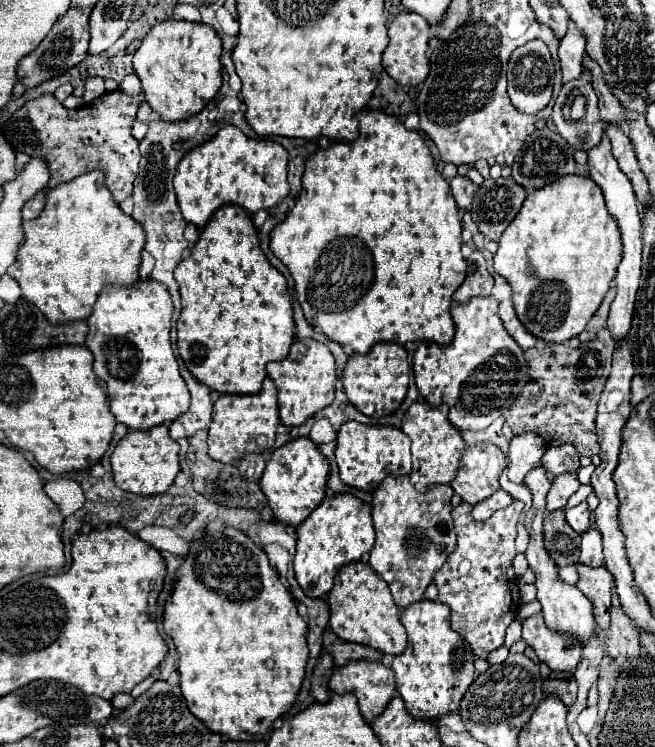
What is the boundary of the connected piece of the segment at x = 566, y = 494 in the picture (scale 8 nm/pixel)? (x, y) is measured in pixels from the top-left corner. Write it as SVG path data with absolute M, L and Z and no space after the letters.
M570 472L570 474L560 474L552 480L552 488L548 492L548 498L546 498L546 510L548 512L554 512L554 510L560 510L564 508L564 504L568 502L568 498L580 488L580 482L576 478L576 472Z

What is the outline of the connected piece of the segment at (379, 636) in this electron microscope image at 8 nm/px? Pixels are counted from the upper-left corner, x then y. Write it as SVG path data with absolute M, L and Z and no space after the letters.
M354 562L344 566L336 574L334 588L328 594L330 604L330 628L332 632L356 644L372 646L380 654L396 656L406 650L406 630L400 624L400 608L394 604L394 598L388 590L388 584L370 568L370 564Z

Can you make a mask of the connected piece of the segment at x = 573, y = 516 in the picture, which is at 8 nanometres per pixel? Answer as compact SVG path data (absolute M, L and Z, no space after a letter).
M582 502L570 510L566 510L566 520L568 524L578 532L578 534L584 534L588 528L590 528L590 510L588 510L588 504Z

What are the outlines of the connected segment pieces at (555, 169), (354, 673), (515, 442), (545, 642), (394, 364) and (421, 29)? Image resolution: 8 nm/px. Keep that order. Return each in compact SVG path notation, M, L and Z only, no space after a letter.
M550 128L534 130L524 140L524 146L520 154L516 154L512 164L512 178L526 190L538 190L546 184L556 182L560 176L568 176L568 174L576 174L574 150L572 146L568 146L568 142L564 142L564 138L560 138L560 134L556 134L556 130L550 130Z
M350 662L334 668L330 678L330 690L334 694L354 694L358 706L368 724L384 712L384 706L394 698L394 670L384 662Z
M518 434L510 440L508 450L508 478L516 484L524 484L524 476L540 466L540 458L546 452L546 442L538 434Z
M534 614L522 622L522 638L554 672L574 672L582 658L582 644L572 642L568 634L548 630L542 614Z
M380 342L368 354L364 356L354 354L348 360L344 374L342 374L346 396L366 416L374 416L374 418L390 416L398 410L398 406L406 398L410 370L407 351L400 344Z
M402 12L392 20L388 28L388 36L390 36L390 44L384 50L384 60L382 60L388 76L392 76L402 86L418 86L420 82L424 82L424 78L430 72L430 60L426 58L428 40L430 40L430 24L426 22L426 18L414 12Z

